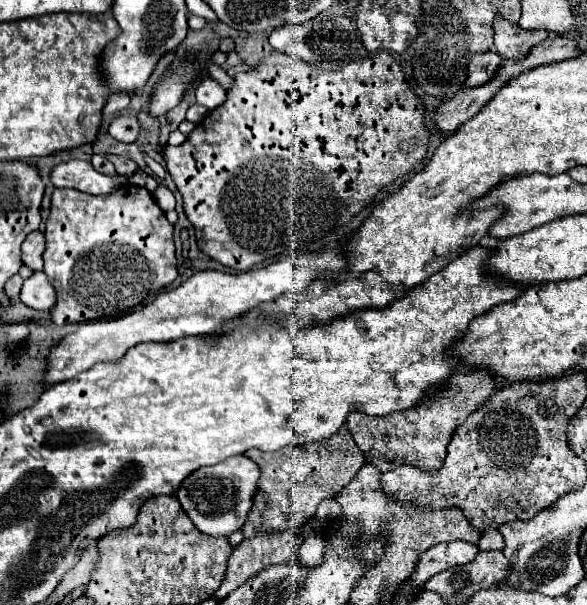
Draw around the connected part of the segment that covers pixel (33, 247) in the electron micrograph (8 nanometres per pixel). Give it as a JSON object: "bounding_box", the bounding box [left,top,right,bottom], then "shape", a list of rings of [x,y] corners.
{"bounding_box":[22,230,44,270],"shape":[[[34,230],[26,236],[22,244],[22,262],[32,270],[42,270],[42,252],[44,252],[44,234]]]}

